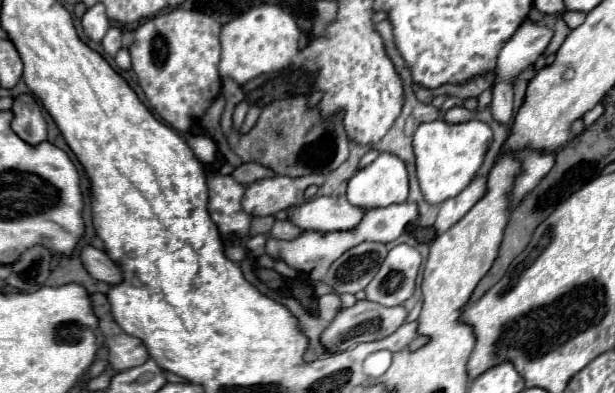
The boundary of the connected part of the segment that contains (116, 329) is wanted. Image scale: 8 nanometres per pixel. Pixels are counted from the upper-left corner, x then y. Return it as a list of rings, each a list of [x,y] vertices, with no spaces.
[[[103,293],[91,295],[95,315],[99,317],[99,329],[105,337],[105,347],[109,349],[109,365],[115,371],[131,369],[137,365],[143,365],[149,359],[149,353],[141,339],[127,335],[111,317],[109,301]]]

